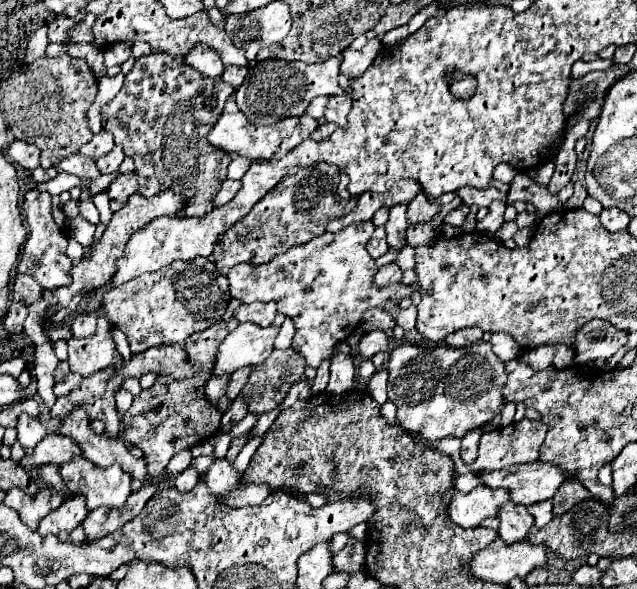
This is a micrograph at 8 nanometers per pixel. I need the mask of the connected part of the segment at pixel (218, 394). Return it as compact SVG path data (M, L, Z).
M210 377L208 383L206 383L206 397L210 399L210 403L216 405L218 401L218 409L226 411L230 407L228 399L224 397L224 391L226 391L226 385L228 385L228 377Z

